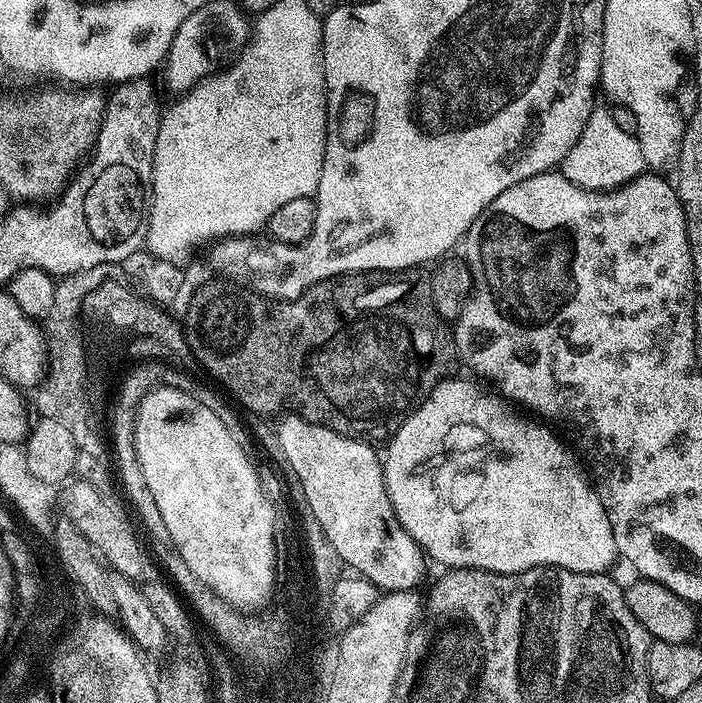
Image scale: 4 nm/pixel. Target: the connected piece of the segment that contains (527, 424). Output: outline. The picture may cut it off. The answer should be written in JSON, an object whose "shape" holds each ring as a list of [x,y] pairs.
{"shape":[[[449,378],[442,381],[428,395],[428,399],[408,415],[403,426],[387,441],[386,447],[388,449],[382,452],[384,481],[386,482],[388,497],[394,506],[394,514],[406,530],[406,534],[424,551],[425,557],[429,561],[437,560],[438,563],[445,564],[443,567],[448,570],[477,568],[487,572],[507,574],[510,572],[525,572],[531,568],[565,568],[571,572],[607,573],[609,571],[608,567],[614,562],[617,563],[618,560],[614,530],[610,530],[610,518],[606,518],[606,510],[600,501],[600,495],[597,494],[595,487],[590,483],[589,477],[585,473],[585,477],[580,473],[580,468],[576,465],[577,457],[571,451],[568,453],[564,449],[565,441],[555,431],[552,433],[548,429],[551,427],[521,414],[509,401],[499,395],[493,394],[491,391],[488,391],[489,393],[483,392],[478,385],[471,384],[468,380],[456,379]]]}

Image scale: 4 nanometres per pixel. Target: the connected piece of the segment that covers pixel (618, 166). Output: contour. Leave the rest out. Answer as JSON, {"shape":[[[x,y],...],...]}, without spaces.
{"shape":[[[597,106],[592,109],[586,122],[586,130],[582,130],[578,142],[570,146],[570,154],[566,154],[566,158],[558,166],[558,171],[579,188],[591,192],[611,192],[612,189],[621,188],[645,175],[646,165],[636,137],[621,131],[607,107]]]}

